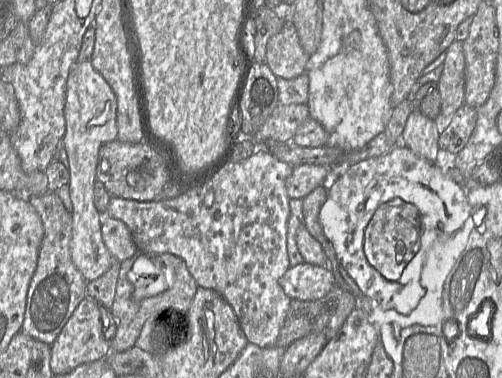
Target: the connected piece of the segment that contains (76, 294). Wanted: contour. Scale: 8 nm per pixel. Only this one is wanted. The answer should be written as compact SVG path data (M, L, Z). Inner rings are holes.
M55 191L33 196L29 202L42 220L44 236L39 249L37 267L28 289L20 332L51 345L79 303L87 296L88 281L71 258L73 232L71 212L66 209Z

